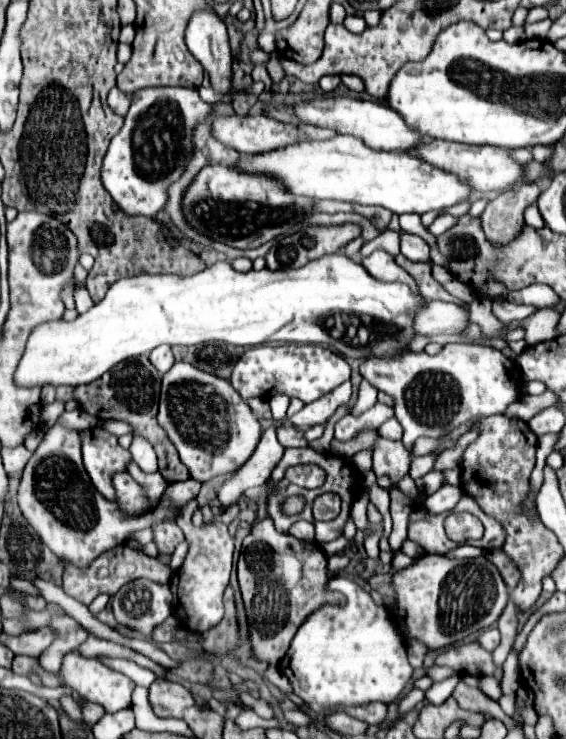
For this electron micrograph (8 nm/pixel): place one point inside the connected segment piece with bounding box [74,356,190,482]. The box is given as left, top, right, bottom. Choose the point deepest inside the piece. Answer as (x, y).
(129, 392)

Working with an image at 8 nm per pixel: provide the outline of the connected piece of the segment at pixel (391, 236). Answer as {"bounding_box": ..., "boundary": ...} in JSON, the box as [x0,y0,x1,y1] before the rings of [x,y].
{"bounding_box":[360,230,400,256],"boundary":[[[382,230],[374,240],[366,242],[360,250],[362,256],[369,256],[374,250],[384,250],[392,256],[400,254],[400,232],[394,230]]]}

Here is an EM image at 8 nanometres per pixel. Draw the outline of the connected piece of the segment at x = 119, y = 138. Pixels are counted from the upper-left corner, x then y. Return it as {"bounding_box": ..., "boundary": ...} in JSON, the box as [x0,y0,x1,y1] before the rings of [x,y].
{"bounding_box":[102,88,210,216],"boundary":[[[142,88],[130,98],[124,126],[112,138],[102,164],[102,184],[114,204],[128,216],[156,216],[166,202],[166,188],[180,178],[190,160],[192,130],[210,112],[210,104],[200,100],[190,88]]]}

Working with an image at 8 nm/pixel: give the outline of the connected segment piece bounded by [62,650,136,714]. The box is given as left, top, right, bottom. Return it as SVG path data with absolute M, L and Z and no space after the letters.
M70 650L64 656L64 660L62 660L62 678L64 678L66 686L70 686L74 692L78 692L88 702L100 704L108 714L124 710L124 706L132 706L132 690L134 690L136 684L130 678L126 678L124 674L104 666L102 662L98 662L94 658L84 658L78 650Z

